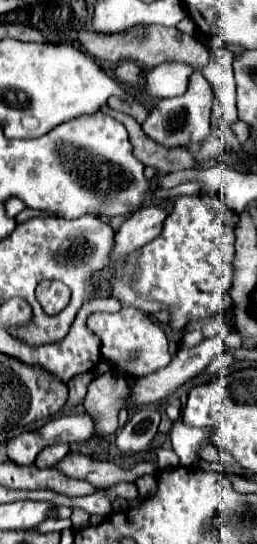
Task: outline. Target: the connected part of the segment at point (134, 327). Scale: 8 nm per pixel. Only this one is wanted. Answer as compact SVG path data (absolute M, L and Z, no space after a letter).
M122 307L116 313L92 313L88 317L88 329L92 329L102 343L102 359L110 361L114 371L124 377L142 377L154 373L172 359L164 329L156 321L150 321L150 317L136 307Z

